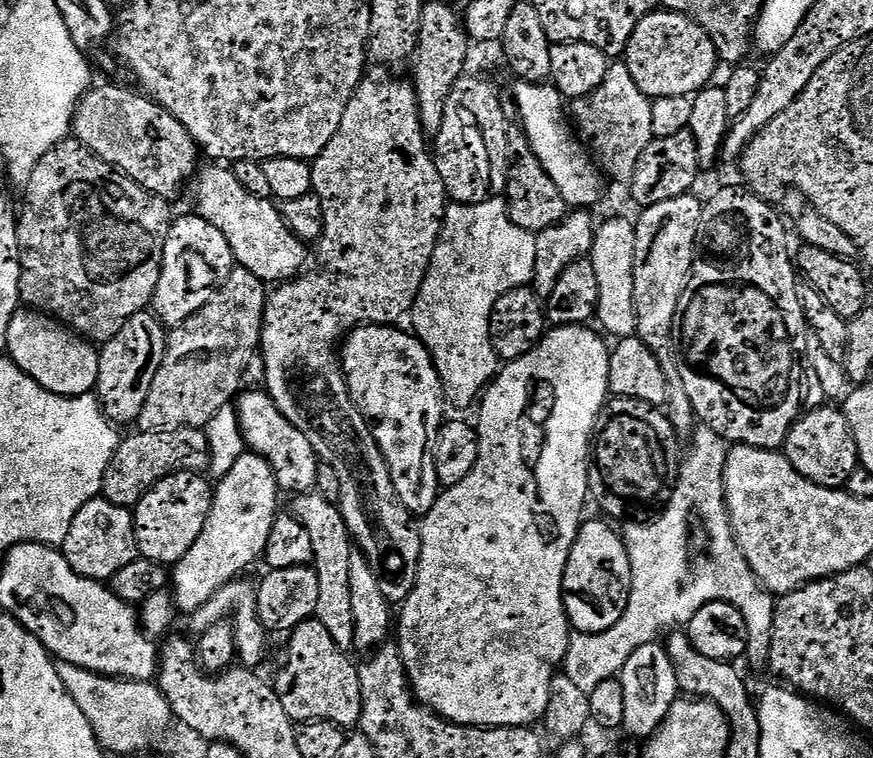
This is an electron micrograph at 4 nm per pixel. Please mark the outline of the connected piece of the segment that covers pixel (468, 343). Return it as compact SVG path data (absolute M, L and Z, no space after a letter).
M500 198L487 200L481 204L453 203L445 211L440 230L440 239L436 241L436 249L432 255L432 263L428 266L428 273L424 276L424 280L420 284L420 289L416 291L416 301L412 303L410 309L410 320L412 316L413 326L411 325L411 327L414 329L416 339L432 355L432 362L436 365L441 382L444 383L444 394L447 403L451 407L453 404L456 408L468 408L472 403L473 407L481 399L482 393L487 389L488 385L496 379L498 375L498 357L488 337L488 319L494 310L494 302L498 302L498 298L502 298L502 294L506 294L515 288L525 287L533 279L533 272L535 270L535 240L536 237L533 233L522 230L518 226L514 226L514 222L510 222L508 205Z

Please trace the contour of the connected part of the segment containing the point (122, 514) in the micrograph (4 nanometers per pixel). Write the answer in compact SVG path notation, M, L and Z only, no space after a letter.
M103 498L86 501L74 522L70 522L70 534L66 534L62 551L66 562L70 562L80 576L88 580L109 581L119 568L137 559L132 512Z

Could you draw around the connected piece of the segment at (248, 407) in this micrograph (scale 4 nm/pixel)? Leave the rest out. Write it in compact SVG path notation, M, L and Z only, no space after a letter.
M267 391L244 392L234 401L234 407L236 417L240 419L240 433L244 436L245 445L272 467L277 489L284 491L285 488L291 494L311 493L320 476L322 464L306 434L302 434L294 422L284 417Z

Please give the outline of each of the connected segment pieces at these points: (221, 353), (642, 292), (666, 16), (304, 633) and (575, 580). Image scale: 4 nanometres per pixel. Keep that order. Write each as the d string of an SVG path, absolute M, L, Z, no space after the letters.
M239 266L233 267L232 271L224 277L222 283L205 299L204 304L200 309L185 320L183 324L175 325L167 333L166 347L164 349L164 355L160 358L160 365L158 370L154 374L154 382L150 382L150 392L146 394L146 404L142 406L142 414L138 421L138 428L141 432L150 432L153 430L167 430L170 428L199 428L203 429L207 425L208 421L215 416L216 411L225 407L226 400L224 395L231 390L232 384L236 384L240 380L240 375L247 370L252 364L252 359L257 359L258 349L260 346L260 326L264 320L264 301L266 299L266 285L264 281L260 280L254 274L250 274L250 270L241 268Z
M689 194L670 198L670 202L658 202L639 213L640 220L635 221L636 241L634 242L634 310L636 311L636 335L661 362L673 359L678 343L672 337L676 325L678 302L685 299L684 287L689 287L690 273L698 256L698 237L700 234L701 201Z
M654 10L640 20L632 31L623 54L627 72L634 80L634 84L642 90L644 96L653 100L660 97L692 96L702 88L707 87L720 59L712 40L700 26L685 13Z
M315 618L299 624L287 640L288 649L284 652L284 665L281 666L276 680L274 679L274 687L288 717L294 722L321 720L334 722L345 730L355 729L362 714L362 686L359 667L355 663L352 665L349 653L338 647L334 638L330 638L330 630L326 630L326 626L322 626L322 622Z
M585 519L581 523L564 567L564 613L568 615L569 625L580 634L599 634L617 624L626 610L628 591L632 588L632 567L621 533L615 532L611 523L600 520Z

